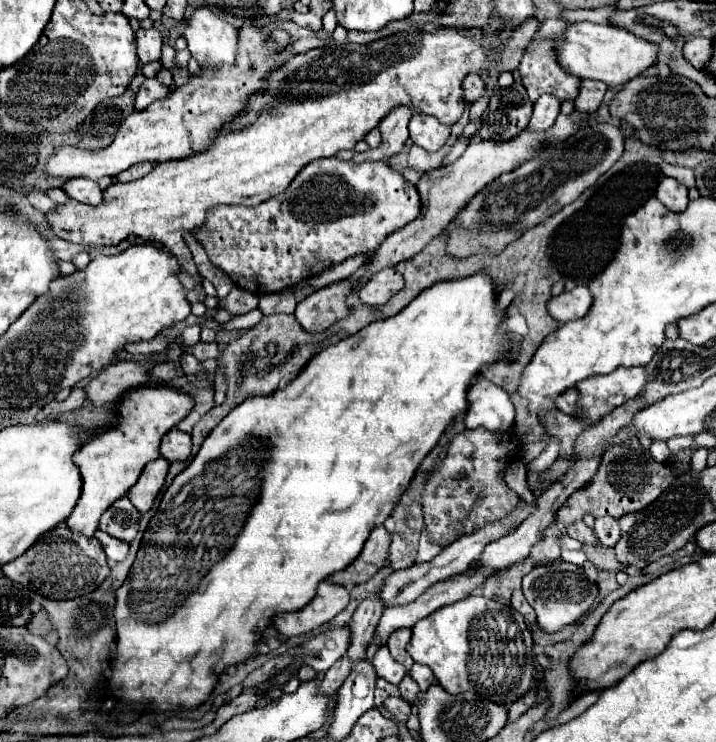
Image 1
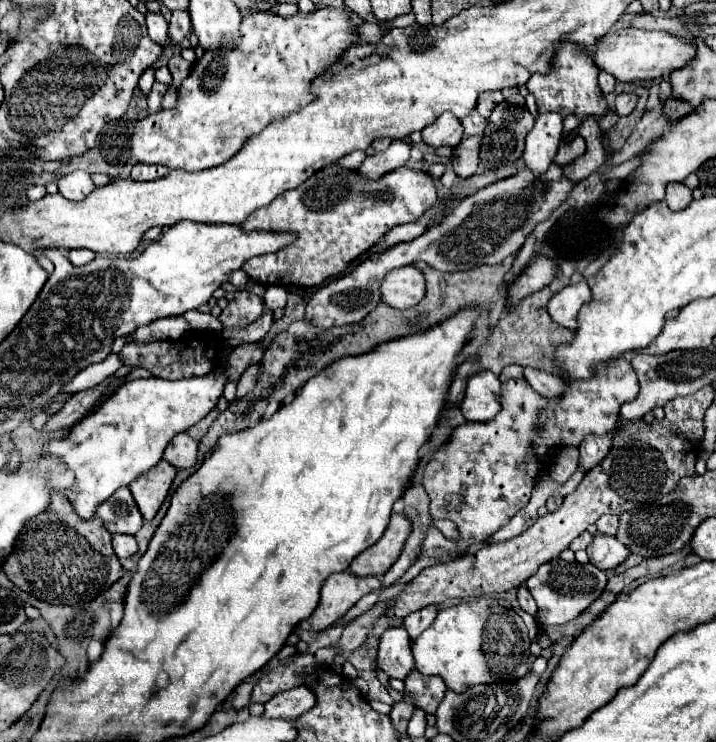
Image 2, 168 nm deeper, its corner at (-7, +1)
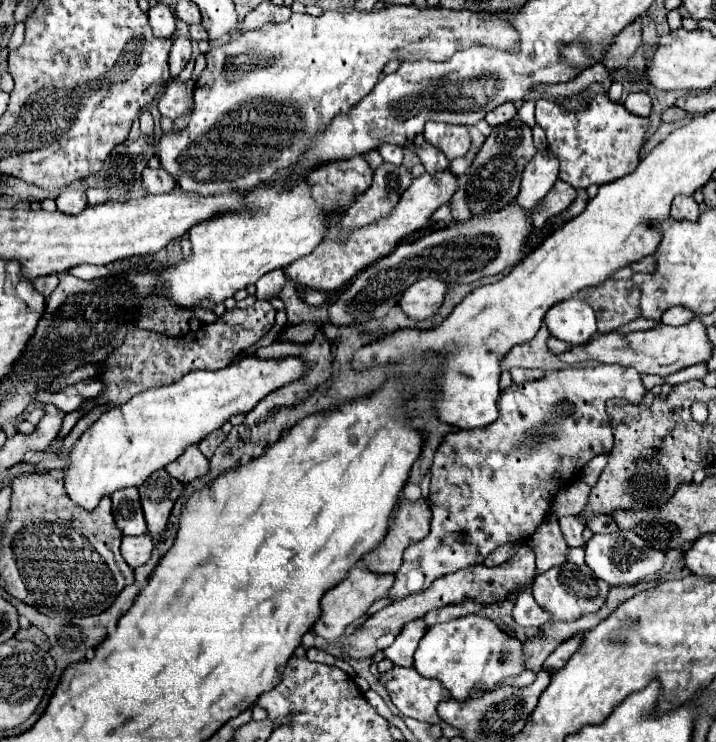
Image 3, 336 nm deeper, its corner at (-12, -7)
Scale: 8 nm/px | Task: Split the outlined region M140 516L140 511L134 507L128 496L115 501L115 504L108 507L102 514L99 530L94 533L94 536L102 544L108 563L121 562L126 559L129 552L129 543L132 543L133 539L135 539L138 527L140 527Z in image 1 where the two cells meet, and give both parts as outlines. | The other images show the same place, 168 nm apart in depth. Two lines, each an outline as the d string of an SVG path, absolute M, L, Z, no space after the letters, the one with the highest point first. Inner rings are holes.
M124 496L102 514L99 530L115 539L132 543L140 527L140 516L140 511L134 507L128 496Z
M102 530L96 531L94 536L102 544L108 563L121 562L126 559L129 552L129 543L121 541L121 539L115 539Z

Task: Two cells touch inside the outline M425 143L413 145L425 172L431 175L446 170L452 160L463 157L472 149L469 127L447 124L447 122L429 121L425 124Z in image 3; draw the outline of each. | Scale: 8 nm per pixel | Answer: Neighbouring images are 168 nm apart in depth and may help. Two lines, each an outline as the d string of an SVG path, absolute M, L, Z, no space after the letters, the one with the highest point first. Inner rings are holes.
M429 121L425 124L425 143L438 148L449 162L463 157L469 149L472 149L469 127L462 125L447 124L447 122Z
M424 143L422 146L413 145L412 150L418 154L421 164L426 169L425 172L431 175L446 170L450 162L438 148L431 147L431 144Z

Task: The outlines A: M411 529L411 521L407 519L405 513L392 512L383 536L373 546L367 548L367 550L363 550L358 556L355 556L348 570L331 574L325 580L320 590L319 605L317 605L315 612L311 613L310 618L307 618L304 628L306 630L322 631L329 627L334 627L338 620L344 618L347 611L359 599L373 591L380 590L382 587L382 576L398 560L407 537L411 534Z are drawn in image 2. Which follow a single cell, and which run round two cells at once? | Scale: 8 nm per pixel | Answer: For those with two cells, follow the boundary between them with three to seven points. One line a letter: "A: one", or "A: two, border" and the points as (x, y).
A: two, border (348, 570), (359, 576), (371, 574), (377, 575), (380, 578)

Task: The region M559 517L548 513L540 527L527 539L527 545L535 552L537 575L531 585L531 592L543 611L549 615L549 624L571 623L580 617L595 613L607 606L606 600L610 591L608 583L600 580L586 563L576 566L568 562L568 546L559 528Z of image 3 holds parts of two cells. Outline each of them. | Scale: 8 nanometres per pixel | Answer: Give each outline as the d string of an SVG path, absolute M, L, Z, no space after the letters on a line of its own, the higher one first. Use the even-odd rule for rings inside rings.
M548 513L532 537L527 539L527 545L535 552L537 573L568 561L570 546L560 531L558 519L554 513Z
M566 561L564 565L554 566L545 572L537 573L530 589L540 608L548 613L549 624L556 624L575 622L580 617L595 613L607 606L606 600L610 586L596 577L586 563L576 566Z

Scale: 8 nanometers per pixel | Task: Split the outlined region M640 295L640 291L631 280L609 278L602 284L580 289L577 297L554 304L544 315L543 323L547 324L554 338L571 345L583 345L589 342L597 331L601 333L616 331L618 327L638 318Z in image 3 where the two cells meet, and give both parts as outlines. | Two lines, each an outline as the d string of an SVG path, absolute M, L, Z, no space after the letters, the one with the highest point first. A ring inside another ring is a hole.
M609 278L602 284L580 289L577 298L593 308L597 331L607 333L639 317L640 295L631 280Z
M577 297L554 304L544 315L543 323L554 338L571 345L583 345L597 332L596 313Z

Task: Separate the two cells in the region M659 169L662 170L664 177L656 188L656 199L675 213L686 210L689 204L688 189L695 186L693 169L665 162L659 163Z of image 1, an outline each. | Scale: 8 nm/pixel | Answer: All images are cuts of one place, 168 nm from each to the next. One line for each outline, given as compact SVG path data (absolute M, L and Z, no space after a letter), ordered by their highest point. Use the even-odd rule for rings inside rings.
M660 162L659 169L665 177L673 177L679 183L691 189L695 186L695 174L692 168L687 169L686 167L669 165L669 163Z
M663 177L655 191L656 199L675 213L686 210L689 204L688 188L673 177Z

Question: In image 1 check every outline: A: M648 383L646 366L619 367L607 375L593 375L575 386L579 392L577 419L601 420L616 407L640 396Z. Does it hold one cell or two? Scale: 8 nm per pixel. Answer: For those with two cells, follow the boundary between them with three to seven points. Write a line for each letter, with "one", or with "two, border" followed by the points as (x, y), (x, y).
A: one

